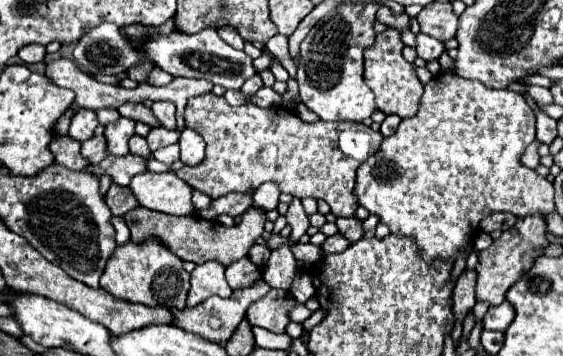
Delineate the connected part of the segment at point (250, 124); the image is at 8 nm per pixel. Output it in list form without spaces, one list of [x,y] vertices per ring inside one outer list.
[[[206,93],[188,101],[184,111],[186,127],[198,131],[206,141],[206,157],[194,167],[182,167],[176,171],[190,187],[208,193],[218,199],[226,193],[254,193],[262,183],[276,183],[282,193],[290,193],[298,199],[324,199],[336,217],[352,217],[356,211],[356,199],[352,195],[356,169],[360,161],[340,153],[338,137],[346,129],[360,129],[368,133],[368,155],[380,149],[382,133],[362,123],[306,123],[292,109],[262,109],[254,103],[230,107],[224,97]]]

